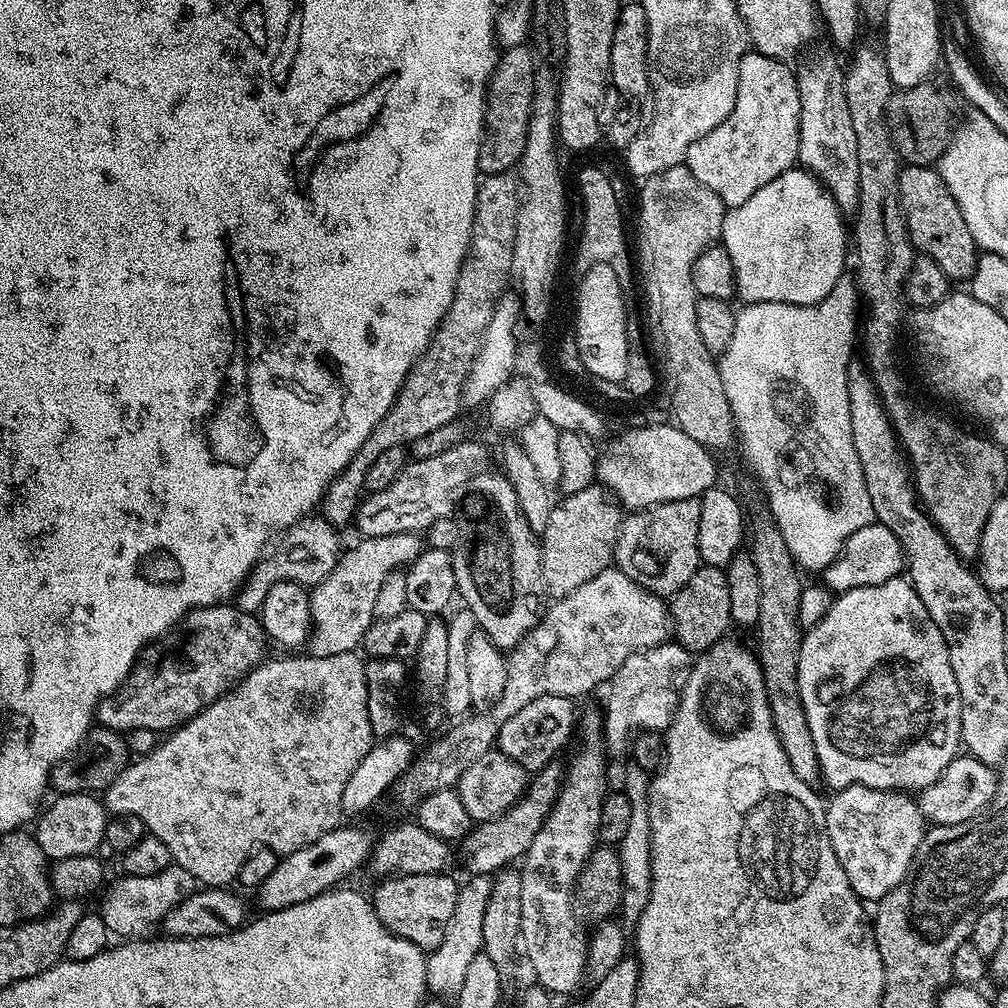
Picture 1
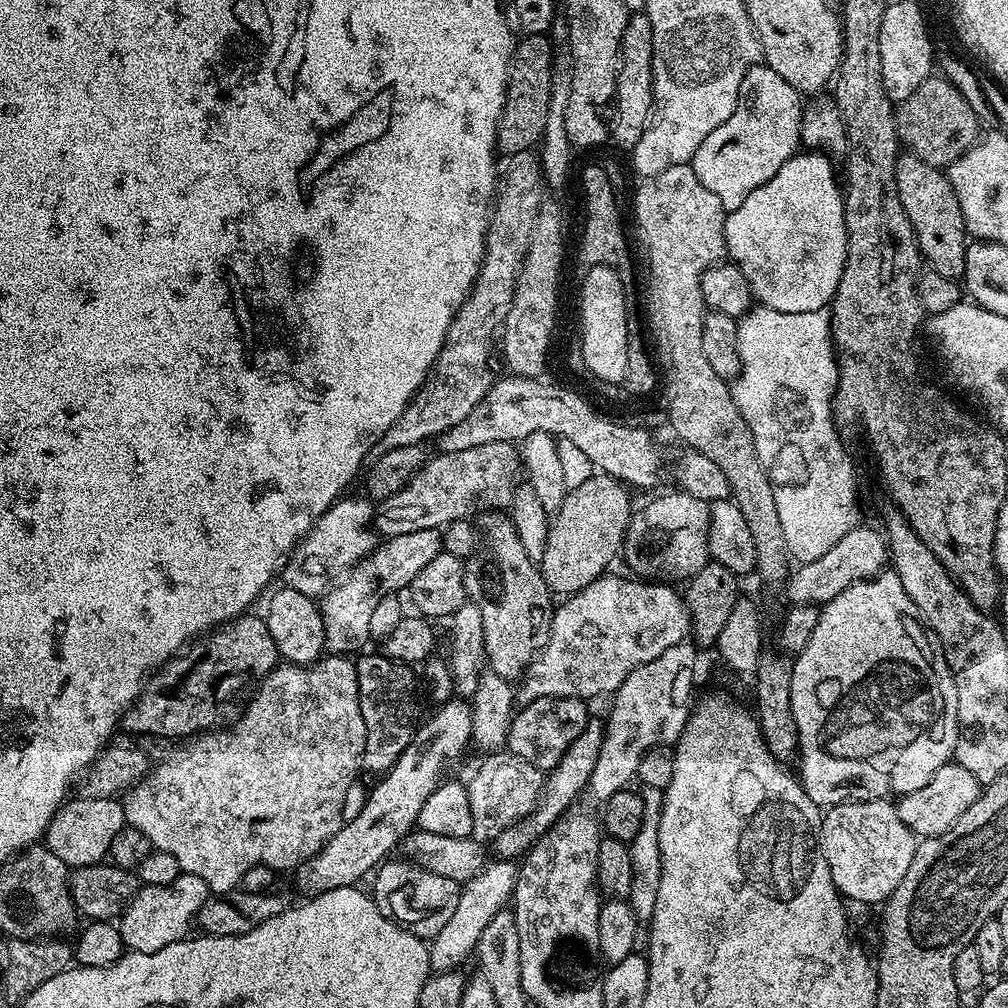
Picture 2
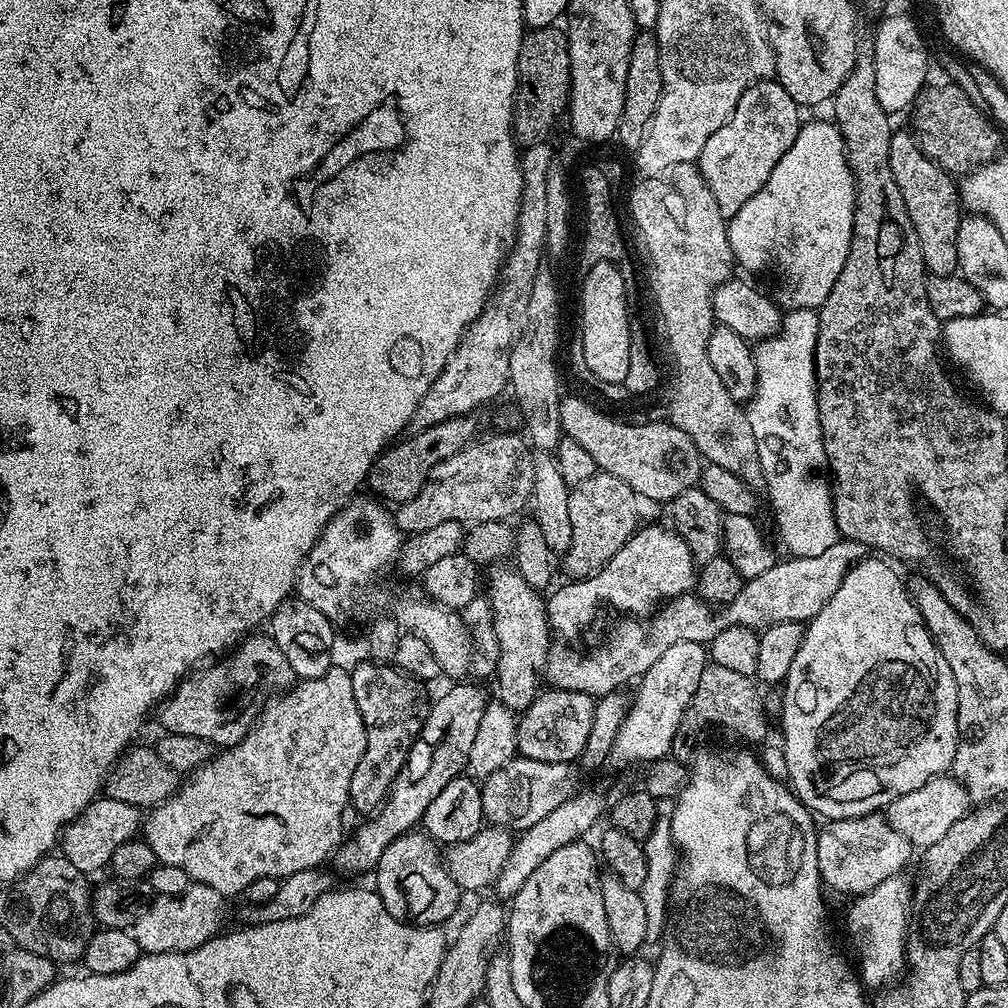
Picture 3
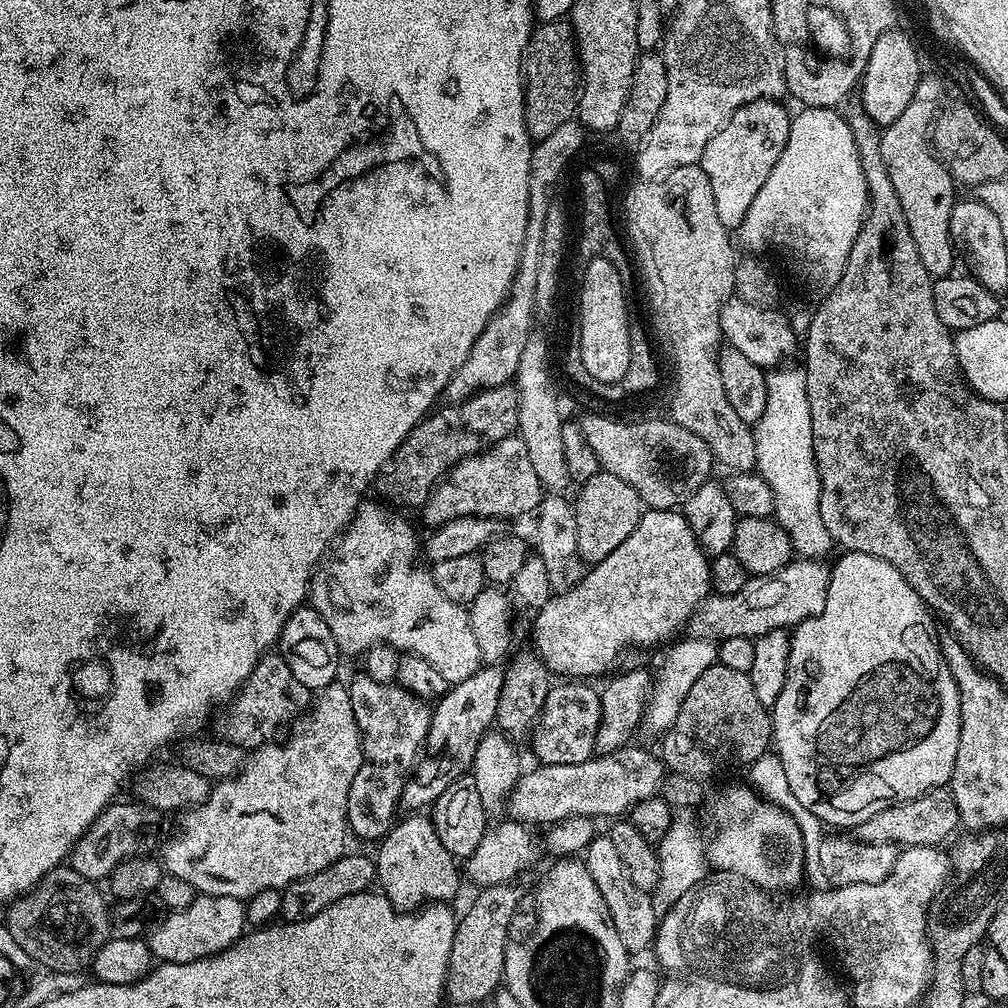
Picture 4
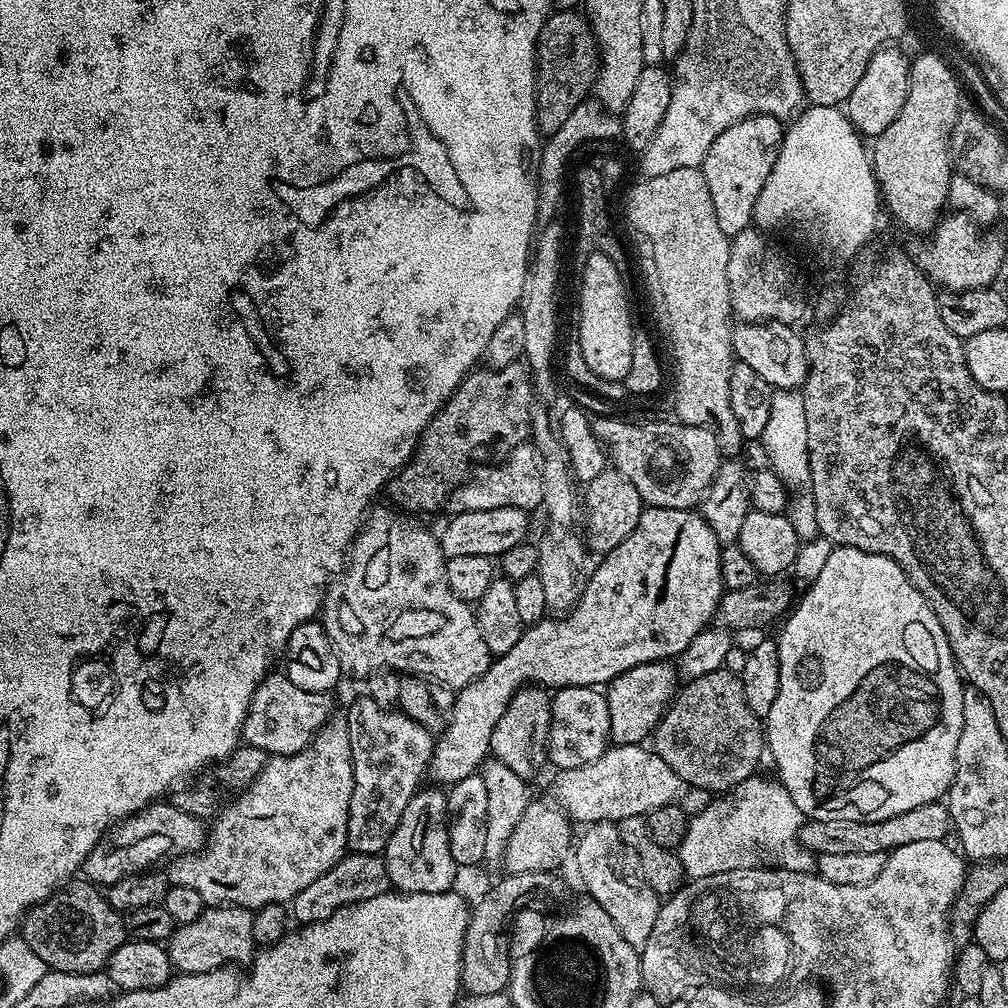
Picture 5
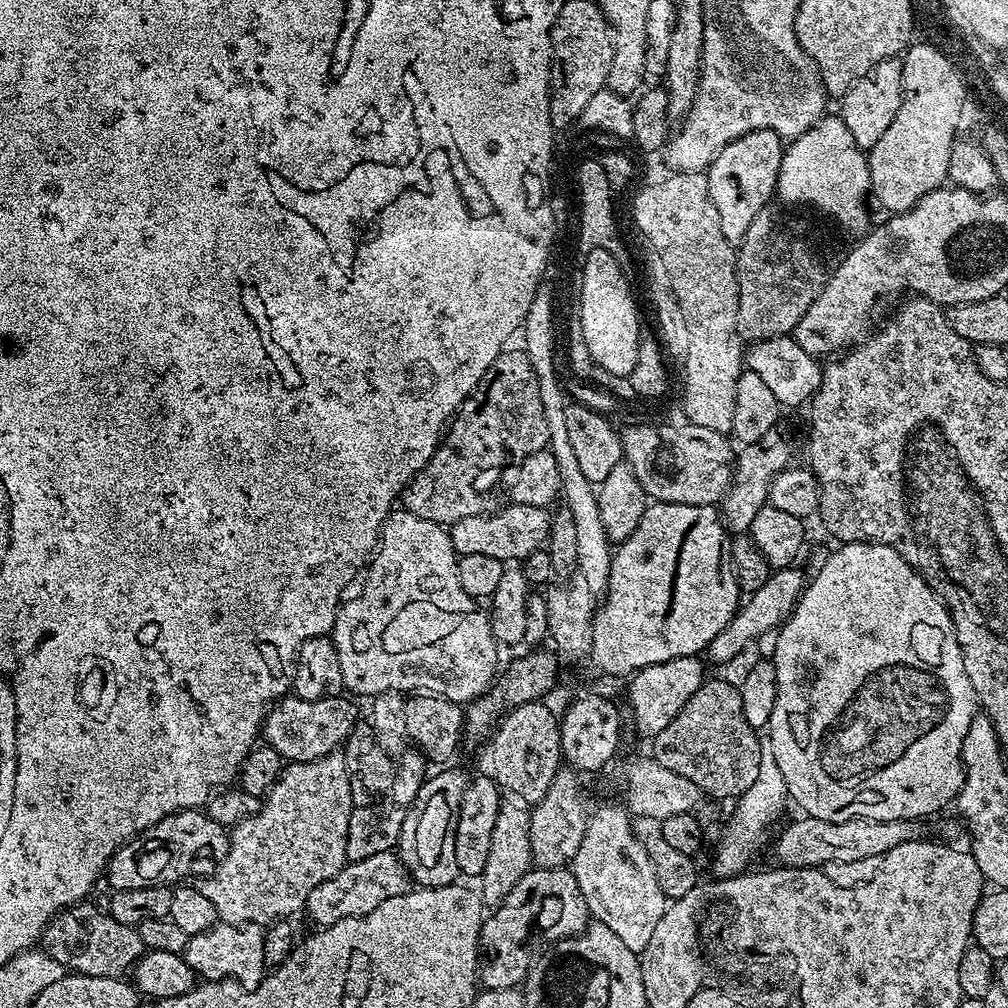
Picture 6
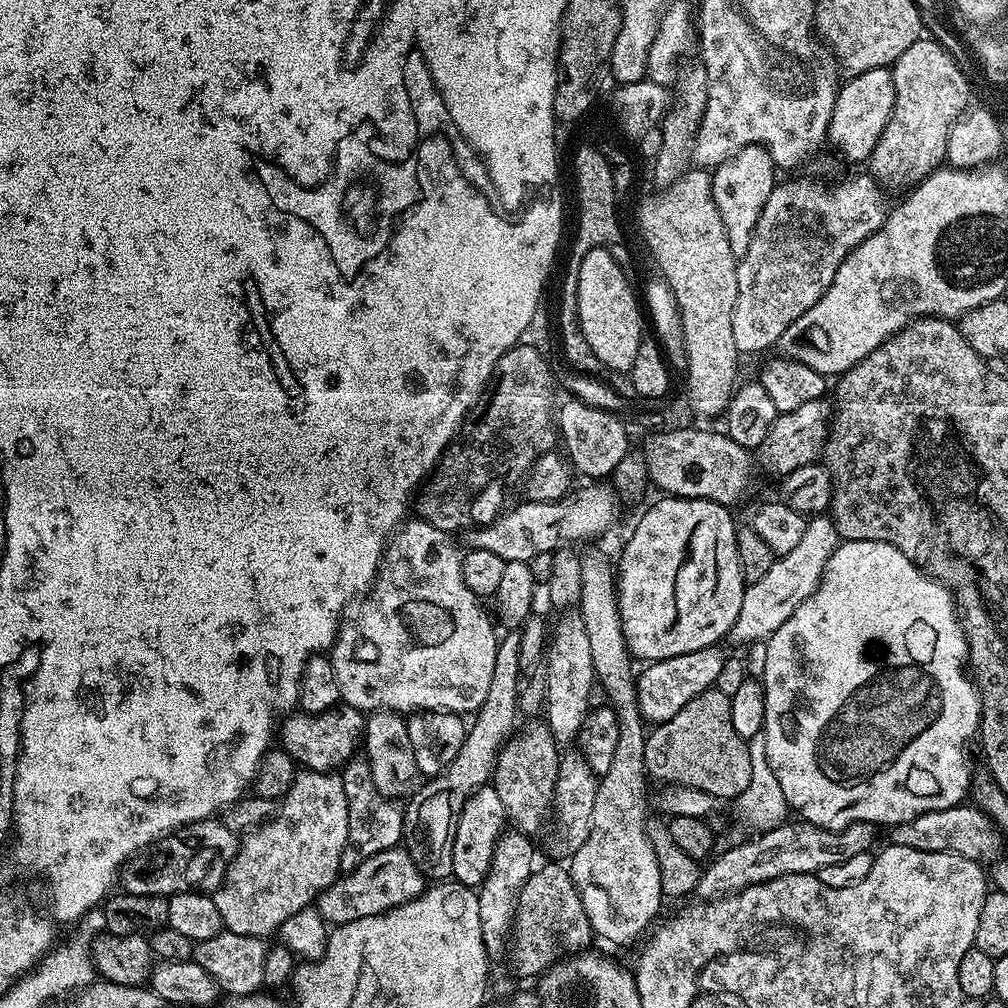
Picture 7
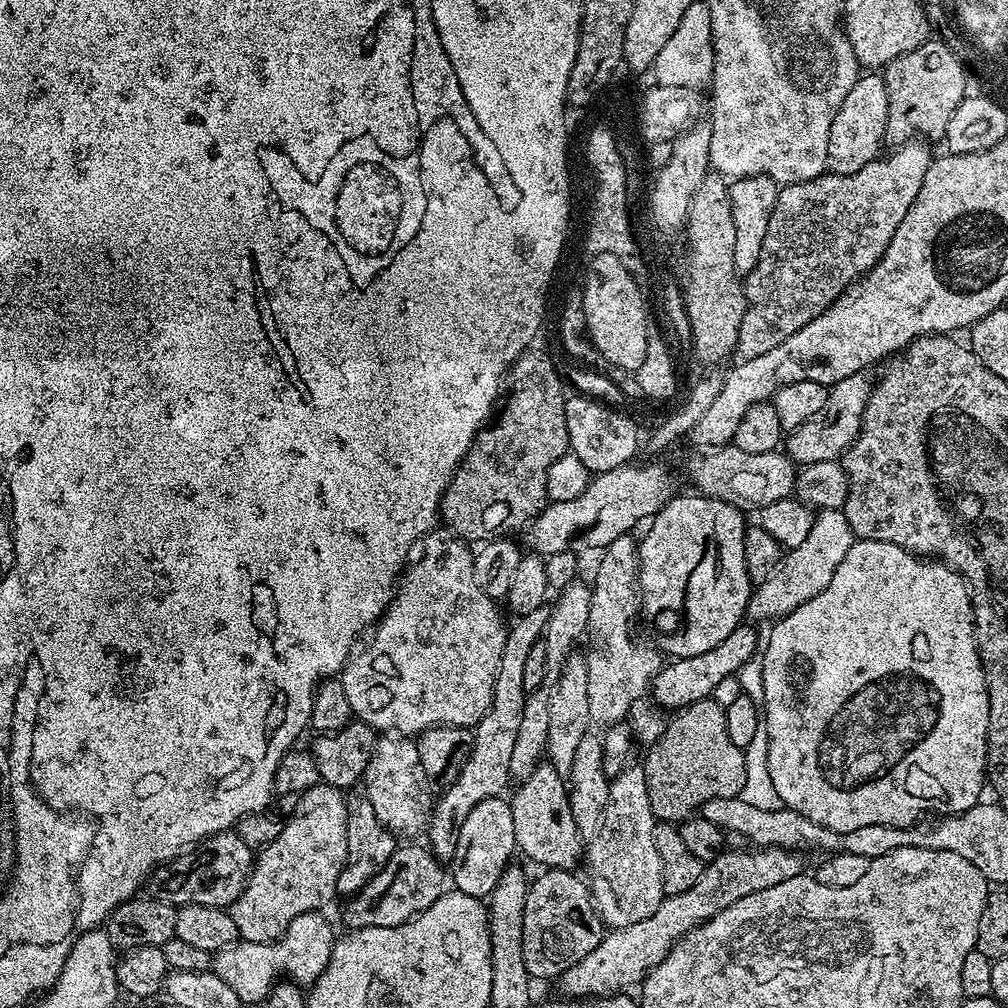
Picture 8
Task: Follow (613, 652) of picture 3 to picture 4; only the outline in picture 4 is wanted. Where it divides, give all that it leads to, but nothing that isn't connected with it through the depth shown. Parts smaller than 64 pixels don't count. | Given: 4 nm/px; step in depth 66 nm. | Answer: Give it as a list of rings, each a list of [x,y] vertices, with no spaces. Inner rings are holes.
[[[793,558],[786,566],[782,566],[782,570],[774,570],[770,574],[749,578],[746,586],[742,586],[742,590],[738,590],[734,594],[708,595],[688,620],[687,635],[719,642],[726,638],[738,638],[739,636],[752,640],[762,634],[770,634],[770,630],[778,630],[779,628],[795,629],[797,624],[801,624],[803,620],[809,620],[812,616],[817,616],[826,606],[826,594],[830,586],[832,570],[827,563],[825,565],[824,563],[825,561],[820,558]]]

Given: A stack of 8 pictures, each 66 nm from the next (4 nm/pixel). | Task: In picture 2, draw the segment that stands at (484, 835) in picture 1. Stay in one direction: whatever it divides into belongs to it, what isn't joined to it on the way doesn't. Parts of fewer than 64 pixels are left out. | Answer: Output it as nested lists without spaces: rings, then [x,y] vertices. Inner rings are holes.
[[[589,719],[586,730],[582,730],[582,734],[578,734],[578,738],[574,738],[574,742],[570,742],[570,750],[566,750],[566,754],[562,754],[559,762],[545,775],[544,788],[540,792],[540,803],[536,805],[536,809],[526,818],[514,822],[509,828],[503,828],[500,832],[495,833],[495,855],[499,859],[515,861],[527,853],[536,840],[544,836],[549,829],[554,827],[557,820],[575,805],[572,803],[579,798],[580,792],[582,796],[588,787],[590,774],[594,774],[594,762],[598,762],[598,750],[602,750],[604,741],[604,726],[603,719]]]

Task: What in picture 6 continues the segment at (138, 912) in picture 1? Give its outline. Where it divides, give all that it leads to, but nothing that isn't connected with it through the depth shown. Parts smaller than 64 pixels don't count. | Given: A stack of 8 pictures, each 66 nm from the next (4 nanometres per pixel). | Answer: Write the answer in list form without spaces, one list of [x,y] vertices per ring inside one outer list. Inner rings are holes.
[[[217,922],[212,928],[206,928],[188,937],[183,950],[184,961],[204,980],[235,980],[241,988],[257,988],[266,975],[264,963],[264,928],[259,924],[226,924]]]

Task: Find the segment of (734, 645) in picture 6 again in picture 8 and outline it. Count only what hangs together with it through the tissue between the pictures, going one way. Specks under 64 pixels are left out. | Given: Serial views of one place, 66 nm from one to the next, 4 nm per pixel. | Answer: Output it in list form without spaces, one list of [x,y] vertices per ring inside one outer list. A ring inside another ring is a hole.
[[[838,508],[834,510],[819,509],[813,515],[810,538],[802,542],[802,546],[794,546],[787,549],[781,555],[778,566],[766,578],[766,582],[755,585],[752,597],[748,599],[747,619],[768,620],[775,622],[781,616],[789,616],[802,602],[810,602],[826,586],[830,586],[830,578],[834,578],[834,570],[842,566],[842,558],[850,554],[850,546],[854,543],[854,537],[850,528],[850,522],[846,522],[846,514]]]

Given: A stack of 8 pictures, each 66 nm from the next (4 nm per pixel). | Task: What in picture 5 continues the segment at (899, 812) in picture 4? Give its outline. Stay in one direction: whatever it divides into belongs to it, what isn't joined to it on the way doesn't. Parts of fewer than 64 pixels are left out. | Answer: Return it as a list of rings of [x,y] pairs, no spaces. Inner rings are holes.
[[[944,802],[918,806],[878,822],[864,820],[808,820],[801,828],[799,841],[813,854],[885,854],[898,846],[907,846],[909,842],[934,842],[944,840],[947,832],[953,831],[948,805]]]

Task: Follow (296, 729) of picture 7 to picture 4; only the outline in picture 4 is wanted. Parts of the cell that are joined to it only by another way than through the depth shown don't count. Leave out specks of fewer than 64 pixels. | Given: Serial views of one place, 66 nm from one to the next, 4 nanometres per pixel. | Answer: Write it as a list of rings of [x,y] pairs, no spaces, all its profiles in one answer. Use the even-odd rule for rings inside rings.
[[[265,654],[254,670],[250,670],[246,682],[227,705],[228,712],[223,714],[215,735],[227,744],[237,744],[245,750],[258,748],[275,741],[293,721],[308,711],[313,699],[313,693],[302,686],[298,678],[294,678],[294,670],[286,666],[283,656]]]

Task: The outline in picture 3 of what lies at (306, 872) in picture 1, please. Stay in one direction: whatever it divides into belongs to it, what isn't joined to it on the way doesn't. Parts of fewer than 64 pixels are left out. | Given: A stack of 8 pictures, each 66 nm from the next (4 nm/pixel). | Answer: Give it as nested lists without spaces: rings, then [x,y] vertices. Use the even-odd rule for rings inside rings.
[[[456,682],[449,692],[431,701],[428,717],[420,731],[420,739],[410,746],[406,762],[398,776],[394,778],[392,788],[383,804],[367,818],[361,819],[350,835],[334,853],[335,871],[368,872],[376,867],[378,858],[386,851],[386,846],[402,834],[413,831],[423,821],[426,806],[450,786],[455,776],[461,775],[468,767],[470,745],[474,743],[474,734],[478,734],[478,722],[482,720],[482,710],[488,705],[489,697],[476,684]]]

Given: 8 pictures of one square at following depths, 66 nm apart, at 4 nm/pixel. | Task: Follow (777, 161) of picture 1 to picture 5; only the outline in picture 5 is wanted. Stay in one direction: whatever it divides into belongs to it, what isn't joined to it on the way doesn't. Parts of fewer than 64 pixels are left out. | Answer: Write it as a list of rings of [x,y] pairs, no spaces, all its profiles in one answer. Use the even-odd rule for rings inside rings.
[[[747,116],[734,126],[722,130],[718,138],[710,146],[706,154],[702,171],[706,178],[706,186],[710,186],[710,202],[714,202],[714,218],[718,218],[718,226],[722,234],[729,238],[746,230],[754,220],[754,206],[758,202],[758,194],[762,194],[762,186],[766,186],[766,178],[770,178],[770,170],[774,170],[774,162],[780,153],[780,143],[784,141],[785,125],[773,116]]]

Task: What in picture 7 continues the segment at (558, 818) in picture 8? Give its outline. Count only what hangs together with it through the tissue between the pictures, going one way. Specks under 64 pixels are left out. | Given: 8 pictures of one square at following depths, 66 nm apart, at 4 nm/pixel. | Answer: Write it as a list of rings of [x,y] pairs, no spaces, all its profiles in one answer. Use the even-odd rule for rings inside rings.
[[[547,723],[532,724],[528,728],[528,732],[513,735],[511,739],[505,743],[496,756],[496,767],[492,770],[490,777],[491,787],[495,788],[498,798],[502,798],[502,806],[504,807],[504,815],[510,821],[511,827],[515,831],[525,834],[533,834],[544,824],[544,819],[549,819],[550,813],[553,811],[554,805],[552,795],[554,794],[554,786],[558,778],[558,770],[560,769],[561,749],[556,743],[556,739],[550,734]]]

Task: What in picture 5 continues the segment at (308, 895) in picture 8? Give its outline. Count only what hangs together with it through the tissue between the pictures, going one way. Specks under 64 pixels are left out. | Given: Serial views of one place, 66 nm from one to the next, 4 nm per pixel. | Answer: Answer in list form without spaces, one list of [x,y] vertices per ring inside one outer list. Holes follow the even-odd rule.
[[[336,714],[322,725],[320,733],[318,733],[301,752],[290,754],[289,756],[274,756],[268,759],[264,764],[263,770],[258,774],[258,778],[254,778],[252,785],[243,789],[239,794],[233,795],[236,797],[234,797],[229,804],[227,801],[227,803],[217,811],[214,819],[211,821],[210,831],[206,836],[206,847],[199,852],[175,857],[175,859],[169,863],[172,865],[166,868],[166,875],[172,884],[190,886],[194,890],[198,890],[198,894],[202,894],[204,903],[208,906],[228,905],[255,910],[267,904],[287,905],[299,892],[306,890],[306,886],[310,886],[310,882],[314,882],[314,878],[322,878],[322,874],[326,874],[326,870],[330,870],[346,854],[346,849],[348,848],[350,794],[353,790],[354,766],[352,765],[348,721],[343,715],[339,716],[339,714]]]

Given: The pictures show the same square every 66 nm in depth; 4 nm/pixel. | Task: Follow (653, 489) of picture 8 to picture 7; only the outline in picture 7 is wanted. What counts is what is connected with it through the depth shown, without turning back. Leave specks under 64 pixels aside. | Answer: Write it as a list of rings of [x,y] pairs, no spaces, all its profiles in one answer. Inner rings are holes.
[[[608,482],[585,485],[585,488],[577,487],[559,502],[528,500],[517,508],[509,507],[494,522],[467,529],[462,536],[463,543],[468,548],[491,550],[505,562],[513,560],[526,564],[538,558],[538,554],[552,554],[561,546],[575,545],[575,540],[592,540],[615,522],[618,492]]]

